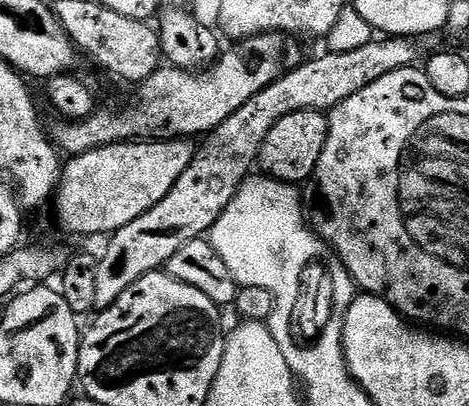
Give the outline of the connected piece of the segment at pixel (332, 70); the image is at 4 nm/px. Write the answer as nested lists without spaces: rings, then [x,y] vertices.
[[[389,35],[363,43],[363,47],[355,47],[355,51],[322,52],[322,57],[314,61],[307,59],[290,73],[275,79],[275,83],[263,87],[259,95],[247,99],[235,115],[225,119],[202,140],[204,143],[196,148],[187,171],[179,175],[168,195],[155,203],[151,211],[139,215],[139,219],[131,219],[127,227],[108,238],[109,246],[99,253],[95,267],[94,310],[111,307],[131,283],[148,273],[164,270],[179,247],[204,238],[212,230],[219,215],[254,172],[263,139],[267,139],[267,131],[271,131],[279,119],[308,109],[332,111],[339,103],[351,99],[355,91],[371,87],[375,79],[383,79],[383,75],[391,75],[391,71],[410,68],[417,57],[417,45],[413,41],[416,40],[409,35]]]

